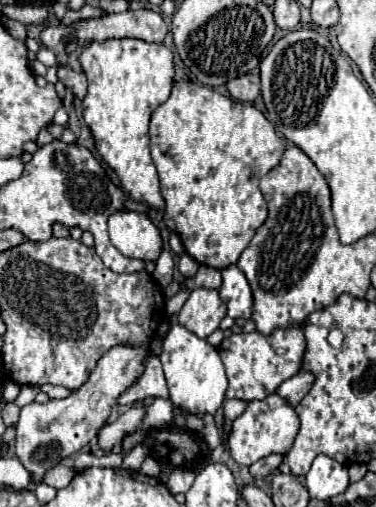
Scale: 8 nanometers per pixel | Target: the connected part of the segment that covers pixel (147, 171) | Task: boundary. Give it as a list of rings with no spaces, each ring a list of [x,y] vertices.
[[[107,39],[103,43],[97,43],[97,41],[89,43],[81,51],[79,63],[89,81],[87,99],[83,99],[83,119],[95,137],[95,147],[99,155],[109,163],[109,167],[113,167],[123,189],[135,201],[141,201],[147,207],[161,209],[163,197],[159,193],[159,177],[157,177],[153,159],[149,155],[149,117],[161,103],[167,101],[171,93],[173,75],[175,75],[173,51],[165,45],[147,43],[141,39]]]

